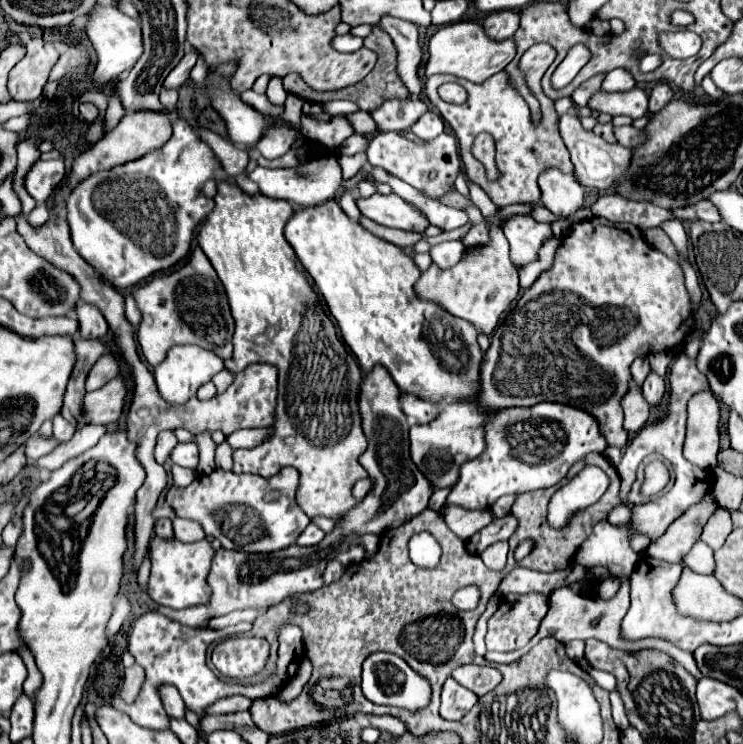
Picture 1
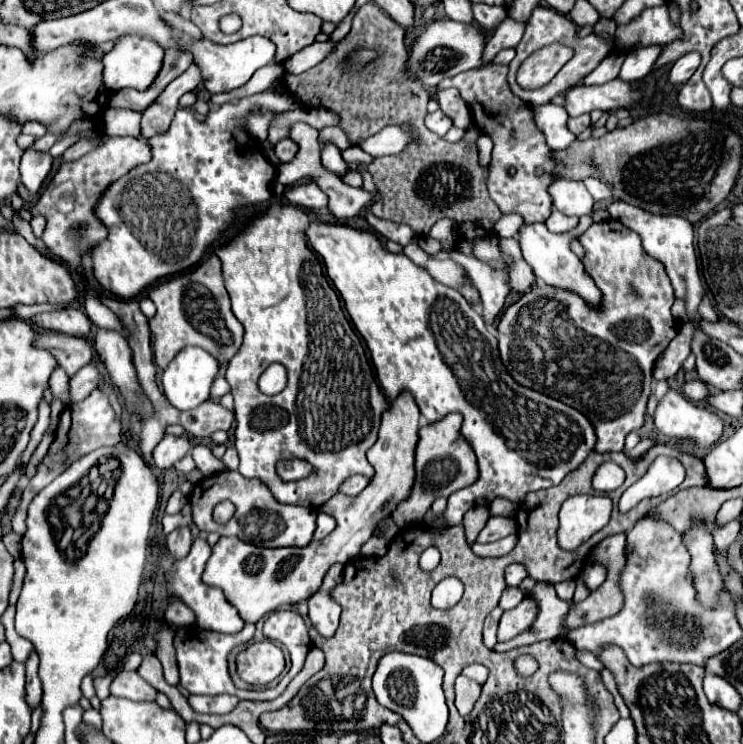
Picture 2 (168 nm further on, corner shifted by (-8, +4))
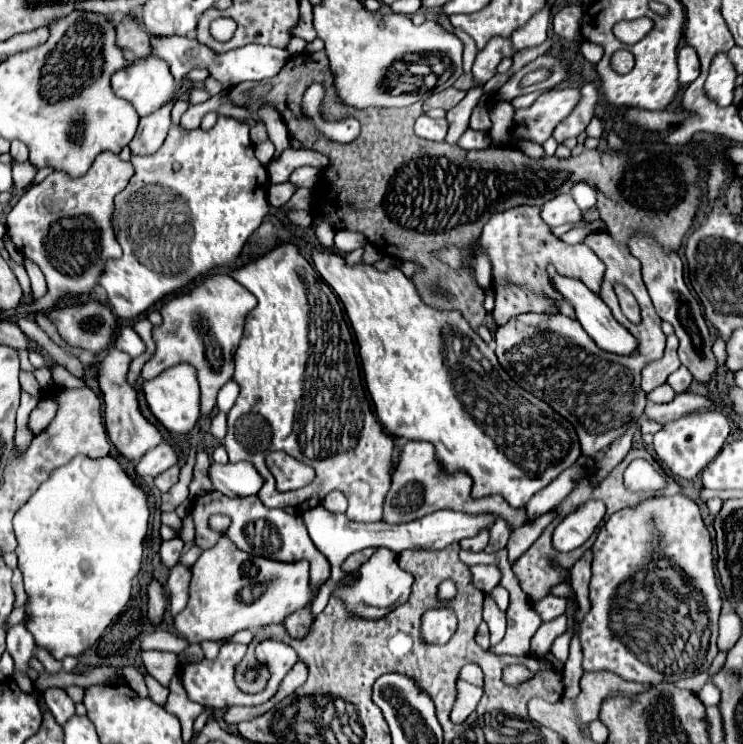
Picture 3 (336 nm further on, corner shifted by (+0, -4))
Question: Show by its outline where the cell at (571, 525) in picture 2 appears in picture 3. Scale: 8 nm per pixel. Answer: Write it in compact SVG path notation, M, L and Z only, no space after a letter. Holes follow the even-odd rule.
M589 500L577 506L571 514L567 514L553 532L553 550L555 552L571 552L585 544L589 536L595 532L599 522L605 516L605 504L601 500Z

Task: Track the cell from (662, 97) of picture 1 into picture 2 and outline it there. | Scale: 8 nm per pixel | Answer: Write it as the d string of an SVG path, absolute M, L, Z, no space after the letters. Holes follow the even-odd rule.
M689 52L689 54L681 56L673 64L673 68L671 68L669 82L671 84L683 84L683 82L687 82L693 76L693 72L699 68L699 64L701 64L701 54L699 52Z

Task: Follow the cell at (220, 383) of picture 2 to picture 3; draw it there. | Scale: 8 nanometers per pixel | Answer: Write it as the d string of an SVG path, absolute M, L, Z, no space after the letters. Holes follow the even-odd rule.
M229 380L229 384L225 384L217 394L217 408L221 412L229 412L237 400L237 394L239 394L239 386L233 384L233 380Z

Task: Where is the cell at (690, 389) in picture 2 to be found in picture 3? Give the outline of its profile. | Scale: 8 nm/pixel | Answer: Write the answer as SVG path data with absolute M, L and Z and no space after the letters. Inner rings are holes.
M663 384L663 386L657 386L653 392L649 392L649 394L647 394L647 400L655 402L655 404L667 404L667 402L673 400L675 396L677 396L677 392L673 392L673 388L669 390L667 384Z

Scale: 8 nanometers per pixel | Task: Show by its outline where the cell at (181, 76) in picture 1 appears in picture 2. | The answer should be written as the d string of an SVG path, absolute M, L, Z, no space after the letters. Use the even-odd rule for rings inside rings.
M191 64L191 68L187 72L183 72L179 78L175 78L159 96L153 104L149 104L145 108L145 112L141 112L141 136L143 138L151 138L155 134L161 134L169 128L177 108L179 108L179 98L185 92L191 92L199 86L199 82L203 82L201 78L201 70Z

